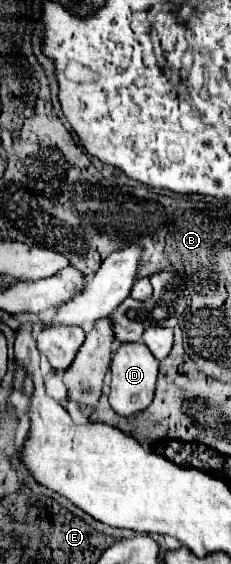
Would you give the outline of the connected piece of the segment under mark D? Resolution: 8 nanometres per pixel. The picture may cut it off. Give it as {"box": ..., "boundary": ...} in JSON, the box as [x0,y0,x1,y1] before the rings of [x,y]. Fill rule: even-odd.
{"box":[109,343,159,417],"boundary":[[[119,343],[111,361],[111,391],[109,391],[111,407],[123,417],[143,411],[153,401],[157,371],[159,361],[153,357],[153,353],[145,343]]]}

